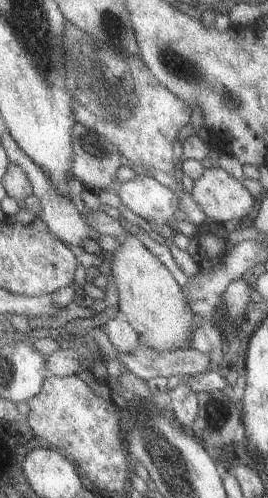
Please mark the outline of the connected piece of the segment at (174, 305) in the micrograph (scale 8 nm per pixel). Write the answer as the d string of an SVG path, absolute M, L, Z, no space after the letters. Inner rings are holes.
M128 233L119 242L120 246L113 253L111 275L119 290L121 315L138 331L146 346L172 352L176 349L191 348L196 317L186 299L184 287L136 234Z

